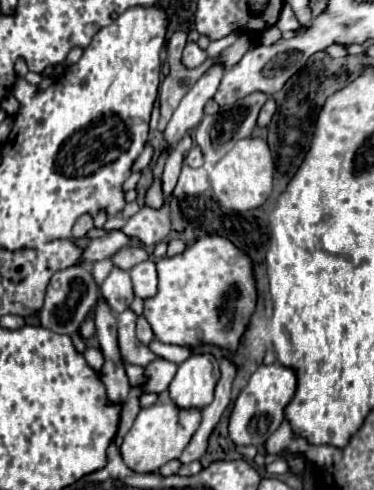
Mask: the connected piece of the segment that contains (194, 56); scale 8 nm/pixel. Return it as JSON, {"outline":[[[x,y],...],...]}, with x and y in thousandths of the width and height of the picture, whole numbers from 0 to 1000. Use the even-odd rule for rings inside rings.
{"outline":[[[505,84],[495,104],[489,104],[489,133],[505,137],[505,141],[511,137],[532,137],[532,133],[548,129],[548,120],[553,120],[553,104],[537,100],[527,88]]]}

